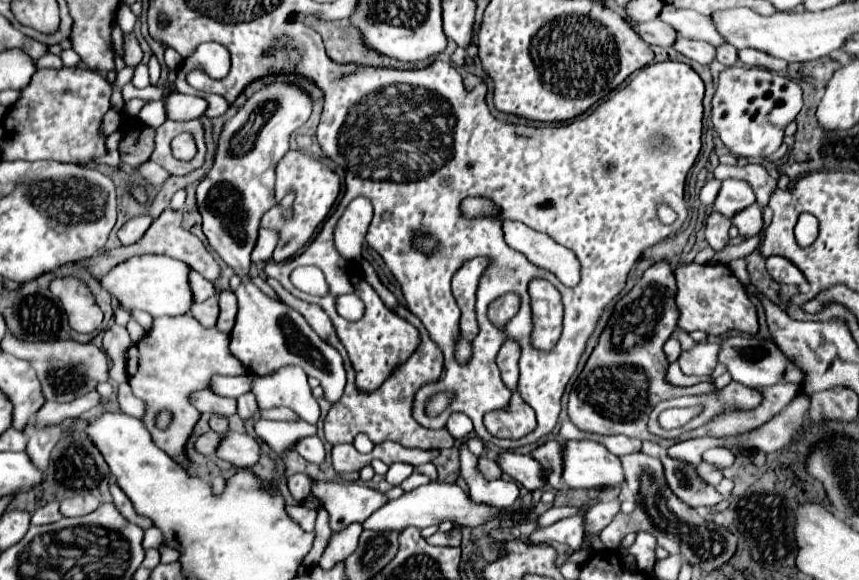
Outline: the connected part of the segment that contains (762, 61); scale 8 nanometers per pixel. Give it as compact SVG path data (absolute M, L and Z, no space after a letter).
M743 48L739 50L741 62L747 66L759 66L759 68L767 68L767 70L775 70L775 72L785 72L787 70L787 62L785 60L777 60L775 56L769 56L767 52L755 50L755 48Z

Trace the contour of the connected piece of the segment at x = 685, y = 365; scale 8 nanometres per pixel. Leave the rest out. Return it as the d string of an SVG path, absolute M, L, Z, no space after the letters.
M709 340L709 342L699 342L695 344L693 350L683 352L679 356L679 364L683 374L687 376L705 376L711 374L717 366L717 356L719 356L719 340Z

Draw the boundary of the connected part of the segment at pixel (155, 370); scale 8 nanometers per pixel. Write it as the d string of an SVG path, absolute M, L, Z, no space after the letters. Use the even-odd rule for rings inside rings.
M191 314L177 316L175 324L169 324L171 318L155 318L151 330L125 352L127 382L133 394L147 402L147 414L143 422L153 436L153 442L165 450L181 468L189 468L185 446L193 434L195 424L201 418L201 412L191 406L191 394L197 390L211 388L211 376L241 376L245 366L229 352L229 334L219 332L217 328L203 328ZM159 412L171 412L171 422L167 428L157 428Z

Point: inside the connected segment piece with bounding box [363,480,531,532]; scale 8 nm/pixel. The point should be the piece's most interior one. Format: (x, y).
(439, 501)

